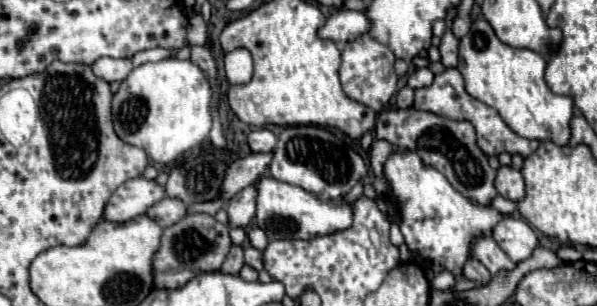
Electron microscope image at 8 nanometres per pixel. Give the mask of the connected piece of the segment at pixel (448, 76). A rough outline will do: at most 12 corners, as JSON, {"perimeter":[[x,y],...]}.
{"perimeter":[[458,69],[416,91],[414,109],[476,127],[488,155],[530,155],[496,109],[470,97]]}

